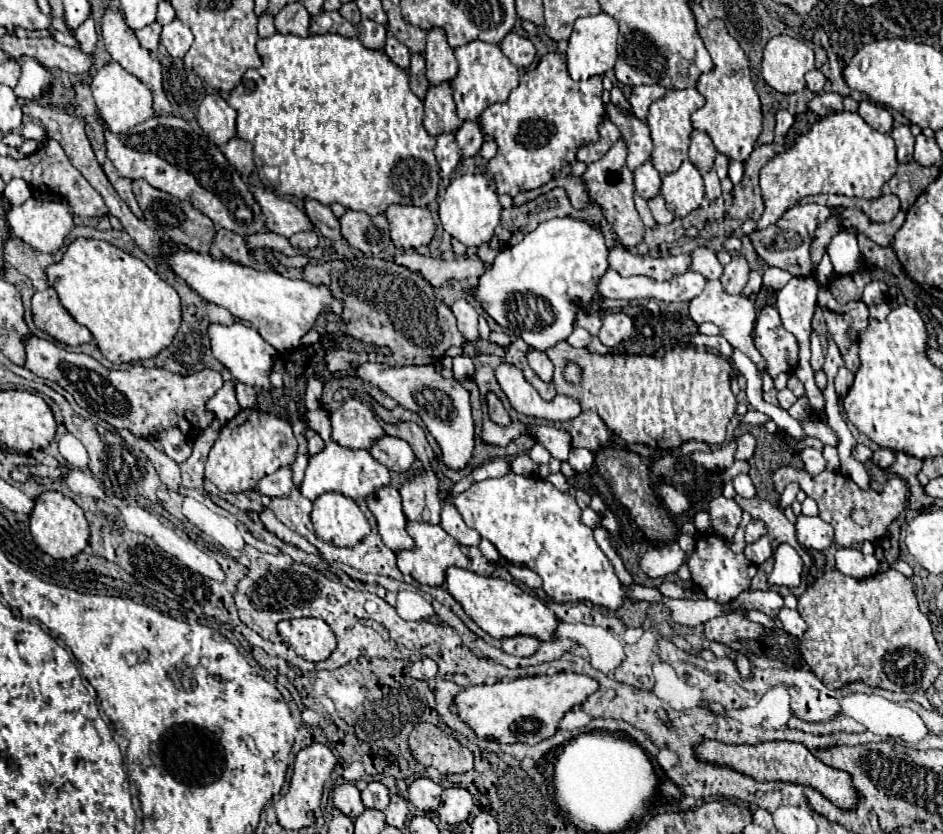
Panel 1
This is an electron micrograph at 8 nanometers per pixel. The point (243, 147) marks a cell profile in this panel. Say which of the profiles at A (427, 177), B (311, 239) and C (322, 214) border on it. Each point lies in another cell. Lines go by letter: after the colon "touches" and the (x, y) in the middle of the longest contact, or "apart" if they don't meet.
A: touches (252, 149)
B: apart
C: apart

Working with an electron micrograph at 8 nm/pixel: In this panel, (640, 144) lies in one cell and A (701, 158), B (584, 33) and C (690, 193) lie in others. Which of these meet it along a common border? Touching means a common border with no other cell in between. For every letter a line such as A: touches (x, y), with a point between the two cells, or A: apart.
A: apart
B: apart
C: apart

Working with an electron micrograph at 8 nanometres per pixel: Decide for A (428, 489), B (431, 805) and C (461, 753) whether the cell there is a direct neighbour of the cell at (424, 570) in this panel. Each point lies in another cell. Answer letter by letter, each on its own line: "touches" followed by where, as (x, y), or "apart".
A: touches (423, 521)
B: apart
C: apart

